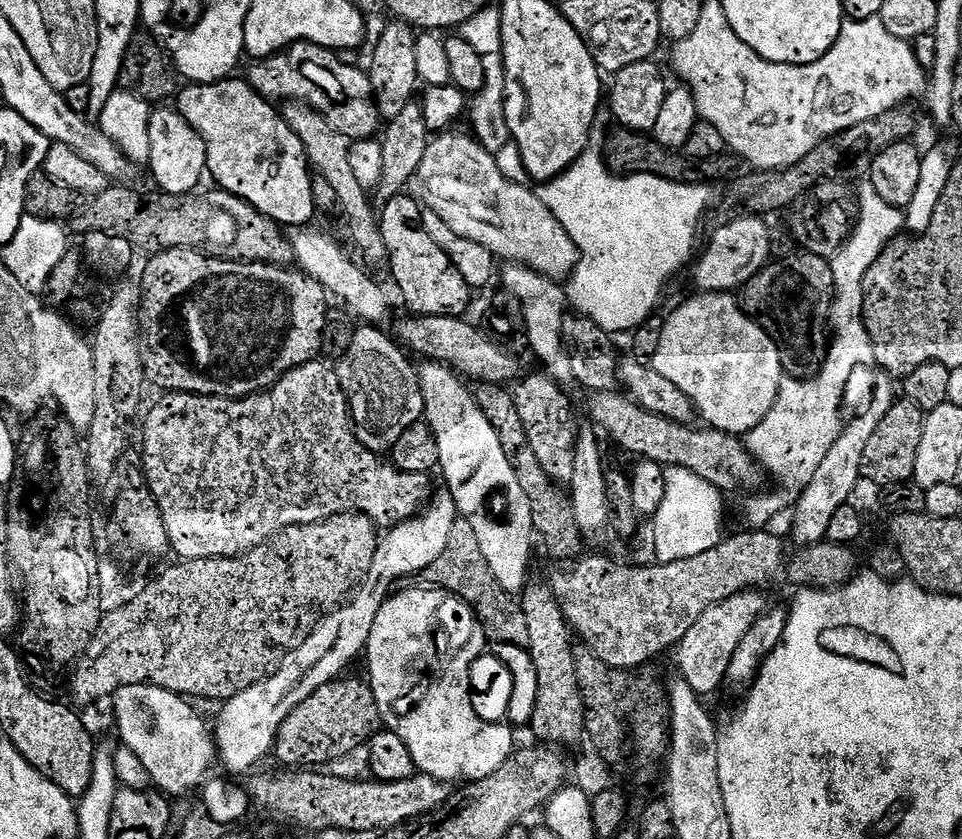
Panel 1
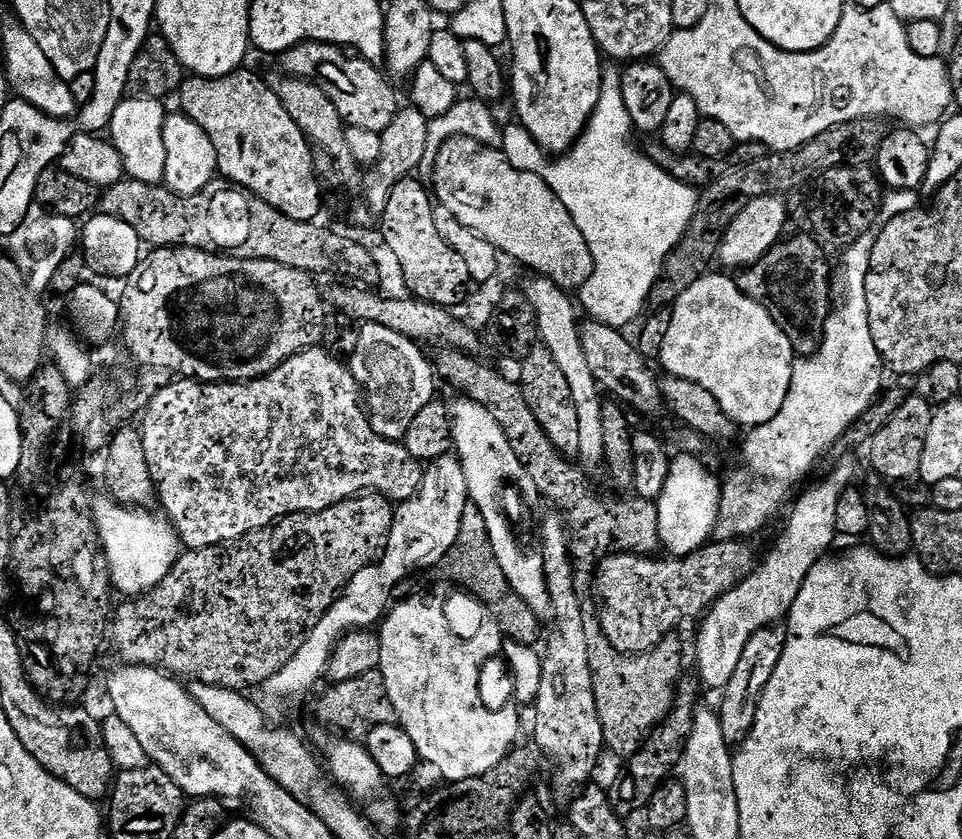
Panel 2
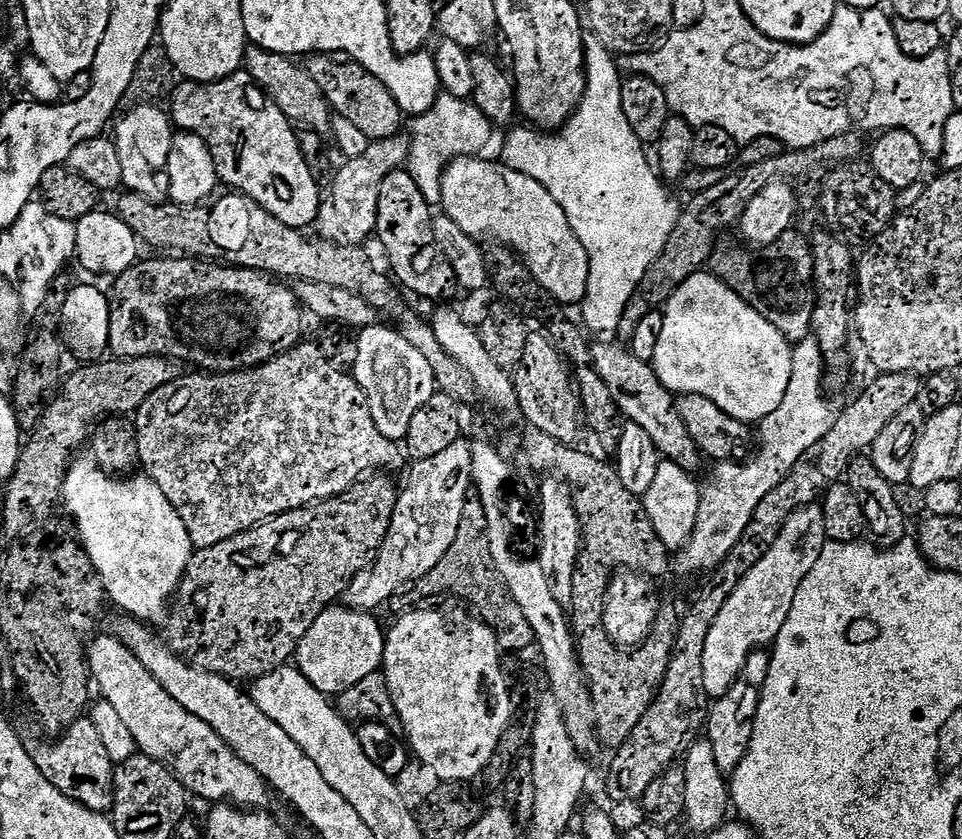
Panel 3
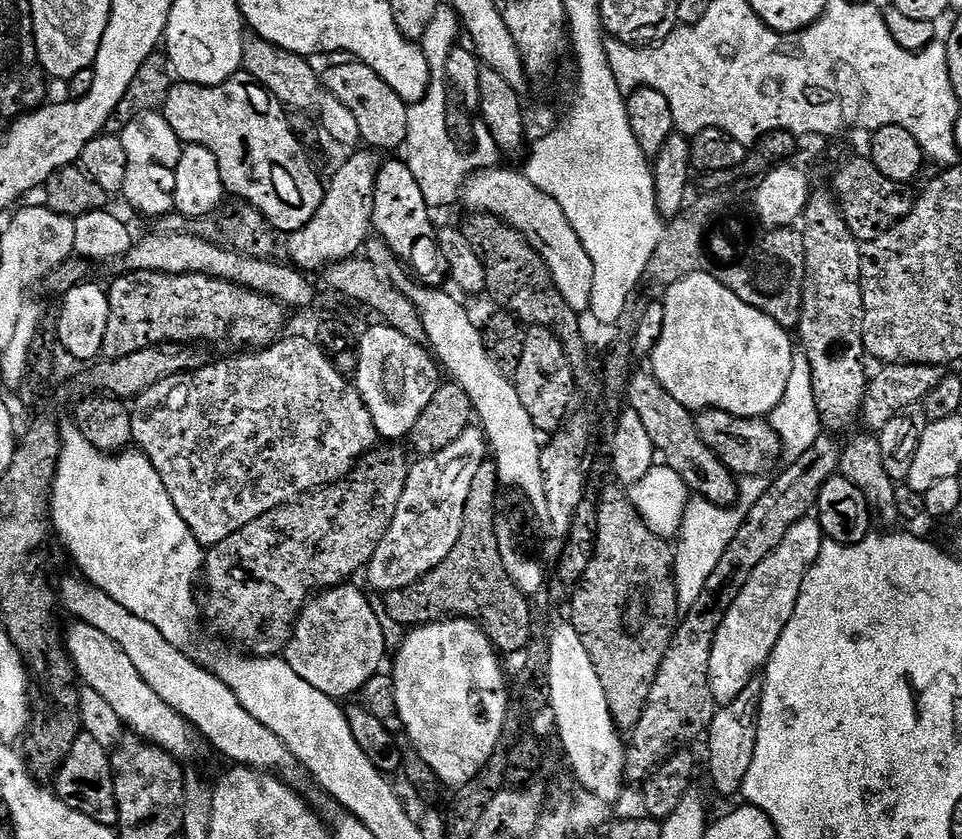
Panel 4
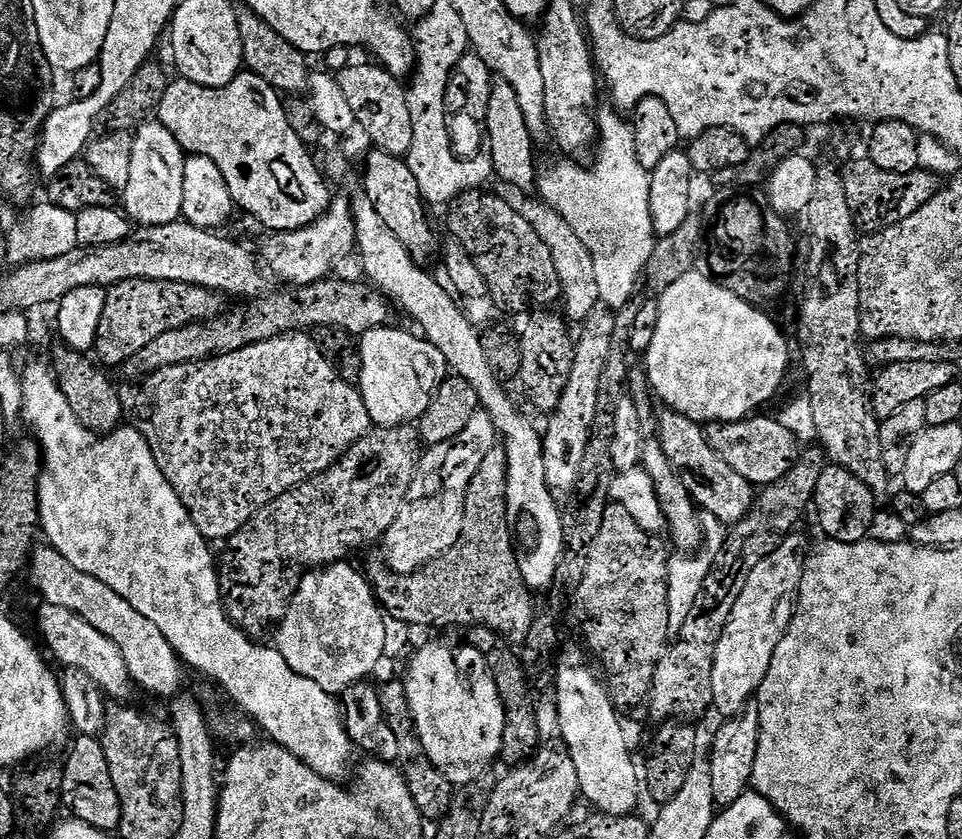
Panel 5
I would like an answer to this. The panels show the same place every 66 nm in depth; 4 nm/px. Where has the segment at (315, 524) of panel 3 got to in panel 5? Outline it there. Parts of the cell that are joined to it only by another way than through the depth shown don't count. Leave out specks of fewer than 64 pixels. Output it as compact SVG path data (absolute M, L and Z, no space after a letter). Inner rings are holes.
M407 424L396 428L373 427L326 471L304 480L297 488L274 498L274 502L258 510L258 514L254 514L246 526L228 537L224 560L222 556L218 564L220 595L228 619L249 634L257 634L272 623L275 625L283 619L292 595L305 575L313 569L325 569L328 565L347 561L351 552L375 540L376 543L383 541L410 490L421 455L422 441L415 427Z

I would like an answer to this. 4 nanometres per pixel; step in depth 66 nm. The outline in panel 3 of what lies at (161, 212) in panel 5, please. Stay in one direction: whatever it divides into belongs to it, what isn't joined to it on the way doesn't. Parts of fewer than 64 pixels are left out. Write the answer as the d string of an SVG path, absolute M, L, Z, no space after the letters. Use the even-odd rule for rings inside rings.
M147 104L125 111L115 121L117 124L114 133L118 159L122 166L123 187L157 202L168 196L168 159L174 135L174 125L169 113L162 109L163 107Z

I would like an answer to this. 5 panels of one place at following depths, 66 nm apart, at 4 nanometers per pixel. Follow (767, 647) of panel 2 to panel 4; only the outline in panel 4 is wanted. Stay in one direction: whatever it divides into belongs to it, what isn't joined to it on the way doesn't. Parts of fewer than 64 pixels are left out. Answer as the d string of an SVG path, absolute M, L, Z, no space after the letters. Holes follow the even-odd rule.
M753 678L736 698L717 707L712 724L707 728L708 776L712 779L713 786L724 796L734 793L737 795L741 791L746 772L753 762L754 746L757 744L757 718L763 689L763 679Z

